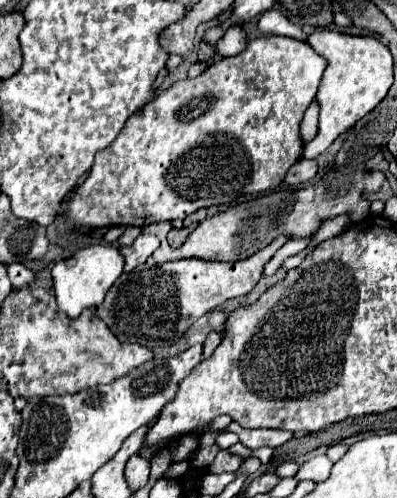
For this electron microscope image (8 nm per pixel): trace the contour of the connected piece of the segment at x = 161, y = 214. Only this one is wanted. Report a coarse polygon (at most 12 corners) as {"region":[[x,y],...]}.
{"region":[[260,36],[172,84],[56,218],[148,226],[282,184],[328,66]]}

